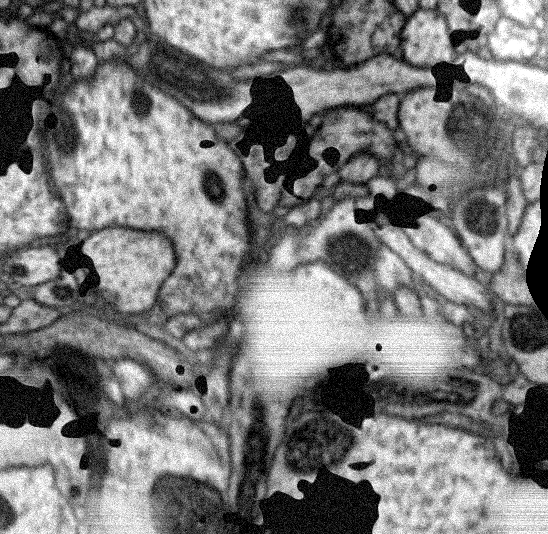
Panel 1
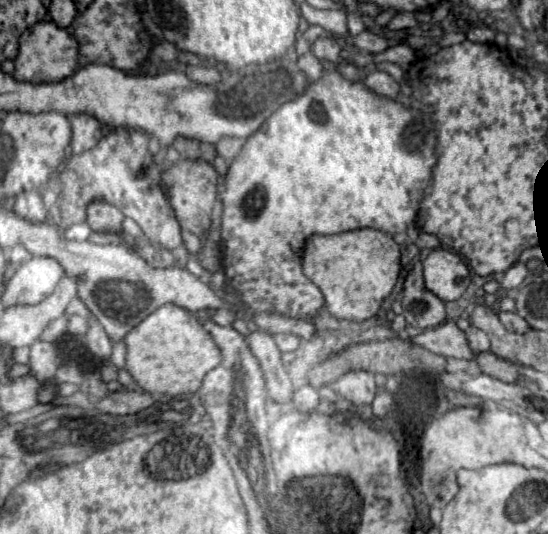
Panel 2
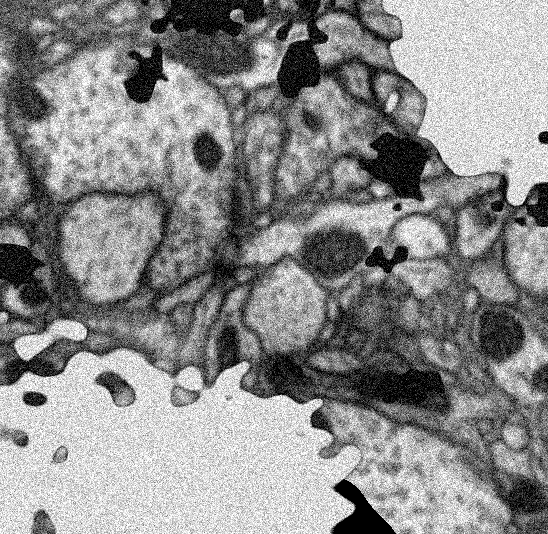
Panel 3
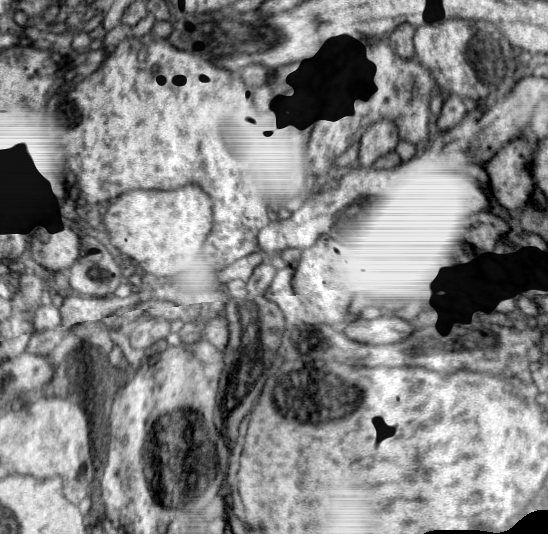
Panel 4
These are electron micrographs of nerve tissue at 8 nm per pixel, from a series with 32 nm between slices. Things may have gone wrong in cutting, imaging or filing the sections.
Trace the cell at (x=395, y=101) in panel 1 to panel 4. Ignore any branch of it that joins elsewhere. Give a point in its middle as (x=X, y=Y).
(x=401, y=43)

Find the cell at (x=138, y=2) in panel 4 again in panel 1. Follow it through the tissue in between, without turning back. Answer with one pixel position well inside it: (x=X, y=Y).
(x=126, y=32)

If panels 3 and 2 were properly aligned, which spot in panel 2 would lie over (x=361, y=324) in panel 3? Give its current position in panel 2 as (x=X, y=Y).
(x=88, y=370)

